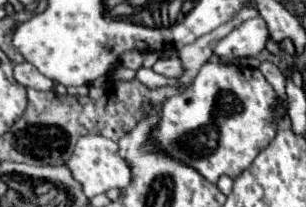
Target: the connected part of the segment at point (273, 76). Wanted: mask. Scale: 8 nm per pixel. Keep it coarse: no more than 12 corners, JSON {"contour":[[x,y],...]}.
{"contour":[[264,61],[260,65],[262,75],[274,87],[280,99],[284,97],[284,79],[274,63]]}

